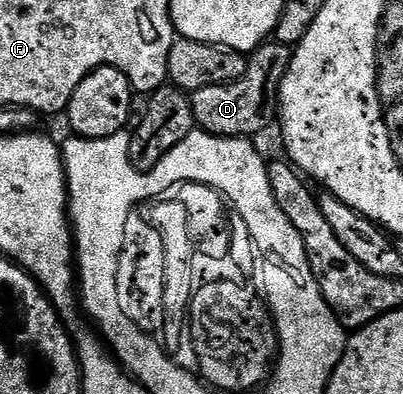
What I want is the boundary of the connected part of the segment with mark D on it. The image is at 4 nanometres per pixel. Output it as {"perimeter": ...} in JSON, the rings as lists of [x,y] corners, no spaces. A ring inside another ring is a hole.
{"perimeter":[[[266,41],[252,52],[249,68],[239,81],[227,85],[211,85],[192,92],[193,121],[200,130],[221,135],[224,139],[257,137],[260,131],[274,126],[279,115],[281,82],[293,59],[293,51],[284,43]]]}

